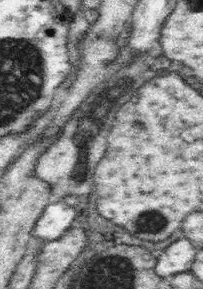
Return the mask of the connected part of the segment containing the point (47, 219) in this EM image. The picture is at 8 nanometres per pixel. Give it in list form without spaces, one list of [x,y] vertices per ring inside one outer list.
[[[55,198],[55,201],[46,206],[42,216],[40,216],[34,230],[34,236],[46,241],[56,240],[72,228],[74,220],[79,215],[76,207]]]

